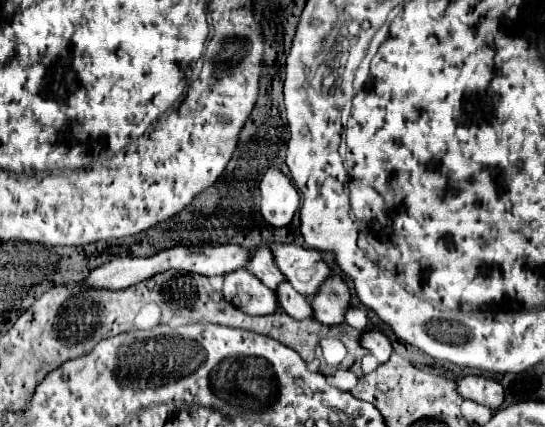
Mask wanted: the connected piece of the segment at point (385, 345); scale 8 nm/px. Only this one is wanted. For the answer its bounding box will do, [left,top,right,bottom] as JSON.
[361,331,393,363]

